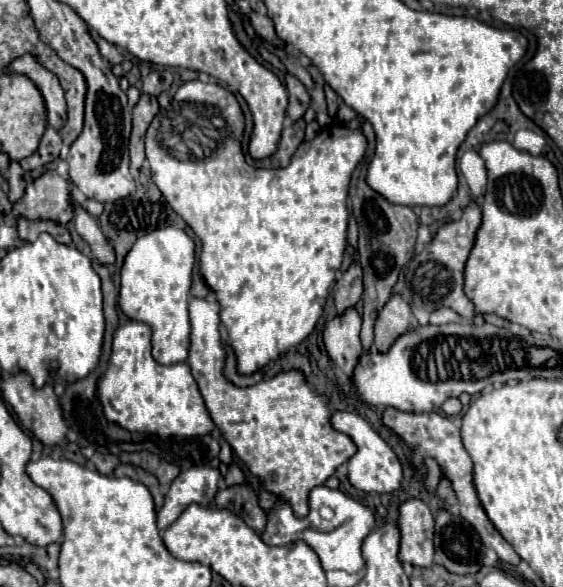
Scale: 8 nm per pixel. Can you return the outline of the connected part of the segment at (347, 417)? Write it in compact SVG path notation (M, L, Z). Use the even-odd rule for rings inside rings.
M336 411L332 415L332 427L352 437L358 445L358 453L348 461L348 479L350 483L366 493L392 493L400 489L402 483L402 465L396 453L388 447L388 443L358 415L350 411Z

